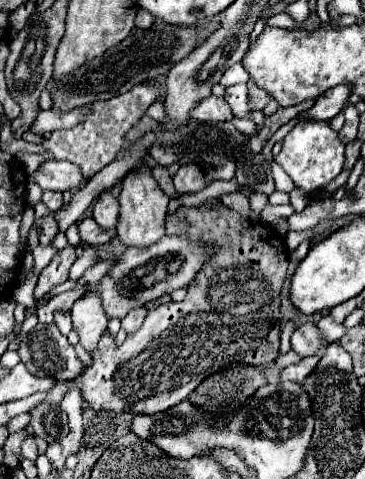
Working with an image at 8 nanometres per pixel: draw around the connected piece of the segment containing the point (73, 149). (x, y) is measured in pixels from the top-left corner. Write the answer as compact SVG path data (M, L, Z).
M141 84L115 98L95 102L93 110L85 116L83 122L79 122L77 126L73 126L69 130L55 130L49 138L45 138L41 142L41 146L45 150L49 150L53 154L53 158L73 162L75 166L79 166L79 170L85 178L91 178L93 174L103 170L107 164L111 164L121 152L129 150L131 144L125 142L125 134L129 132L129 128L133 128L141 120L141 116L147 112L147 108L153 102L157 102L161 96L165 96L165 94L155 84Z

